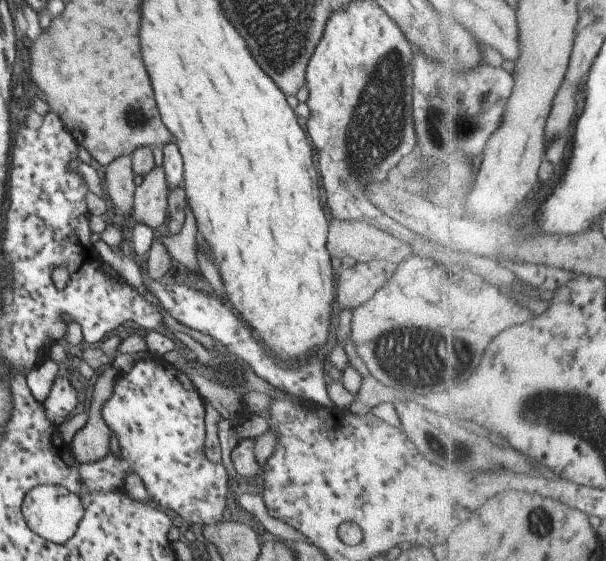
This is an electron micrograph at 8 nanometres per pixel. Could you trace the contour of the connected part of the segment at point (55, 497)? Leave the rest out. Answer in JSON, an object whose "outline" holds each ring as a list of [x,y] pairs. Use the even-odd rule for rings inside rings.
{"outline":[[[37,485],[25,493],[20,511],[31,531],[50,543],[59,544],[73,536],[78,520],[83,516],[84,508],[80,496],[61,485]]]}

